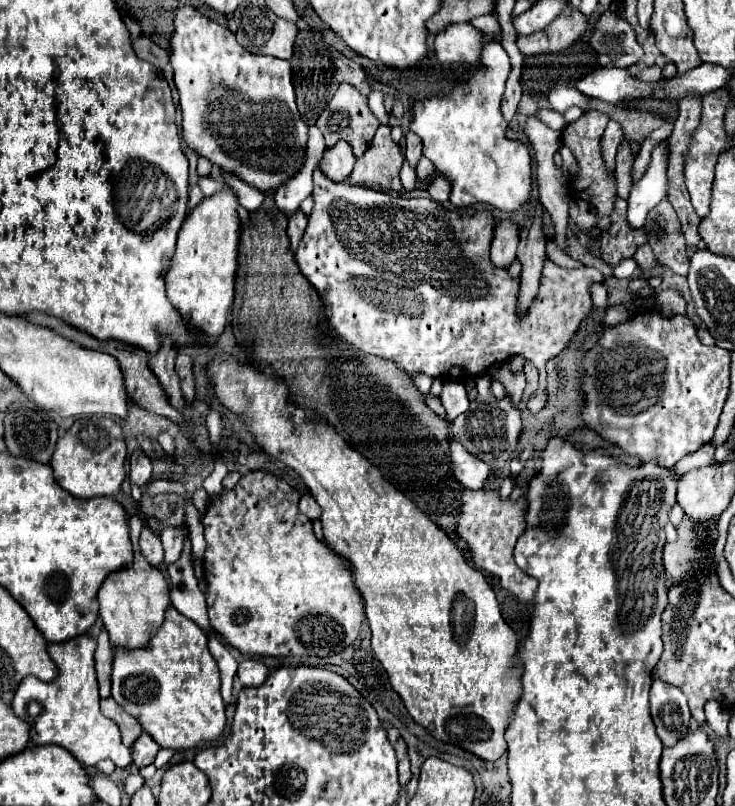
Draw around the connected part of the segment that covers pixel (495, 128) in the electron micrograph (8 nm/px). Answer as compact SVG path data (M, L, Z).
M490 41L484 45L475 68L450 92L415 101L410 129L422 139L422 155L452 181L452 205L472 207L482 203L514 213L530 199L532 161L524 143L504 135L508 123L500 113L500 101L510 73L510 57L500 43Z

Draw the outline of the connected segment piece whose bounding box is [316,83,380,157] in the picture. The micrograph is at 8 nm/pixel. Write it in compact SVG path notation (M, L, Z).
M342 83L336 91L336 95L332 97L332 101L328 103L328 107L322 111L322 115L318 117L316 125L320 127L320 131L324 133L326 145L332 147L336 145L336 141L344 139L350 143L350 147L354 149L354 155L358 157L360 153L364 153L368 149L368 143L372 141L372 135L376 133L376 129L380 127L380 121L376 119L376 115L370 111L368 107L368 99L364 95L360 95L358 89L354 89L348 83Z

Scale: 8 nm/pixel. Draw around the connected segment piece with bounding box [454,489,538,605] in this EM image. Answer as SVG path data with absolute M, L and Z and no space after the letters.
M462 489L462 509L456 521L456 535L466 543L472 561L478 569L490 571L502 583L502 587L514 593L522 603L534 605L534 593L538 589L538 581L526 575L514 561L514 545L526 527L526 511L528 501L518 499L512 501L510 497L500 497L496 491L470 491Z

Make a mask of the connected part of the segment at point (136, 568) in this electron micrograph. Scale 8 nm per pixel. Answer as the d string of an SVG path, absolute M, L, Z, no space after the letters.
M138 515L130 517L130 541L134 545L134 561L106 577L98 591L98 603L100 603L100 619L104 623L104 629L110 633L112 645L124 645L128 649L144 647L152 633L156 633L164 621L164 611L170 605L170 589L160 573L158 567L148 563L138 547L138 535L142 529L142 521Z

